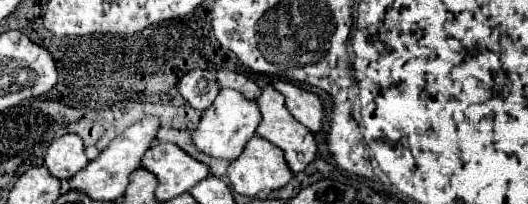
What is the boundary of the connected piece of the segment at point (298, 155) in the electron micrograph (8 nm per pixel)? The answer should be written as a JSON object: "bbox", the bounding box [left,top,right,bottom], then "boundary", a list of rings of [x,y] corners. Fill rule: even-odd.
{"bbox":[256,85,316,173],"boundary":[[[266,85],[262,89],[262,95],[256,99],[256,103],[258,103],[260,113],[262,113],[262,119],[260,119],[260,125],[258,125],[256,133],[262,139],[270,141],[272,145],[276,145],[276,147],[280,147],[284,151],[286,163],[288,163],[288,167],[294,173],[304,171],[314,161],[314,157],[316,157],[316,139],[314,139],[314,135],[308,131],[308,127],[304,127],[302,123],[298,123],[292,117],[292,113],[288,113],[288,109],[284,105],[284,97],[276,89],[272,89],[270,85]]]}

